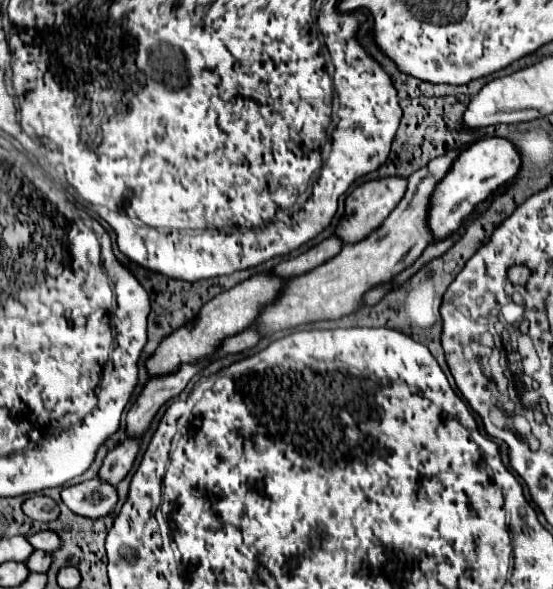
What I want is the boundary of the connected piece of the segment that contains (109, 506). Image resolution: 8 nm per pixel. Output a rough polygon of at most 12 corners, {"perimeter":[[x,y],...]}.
{"perimeter":[[95,477],[65,487],[73,513],[101,519],[115,511],[117,487]]}

